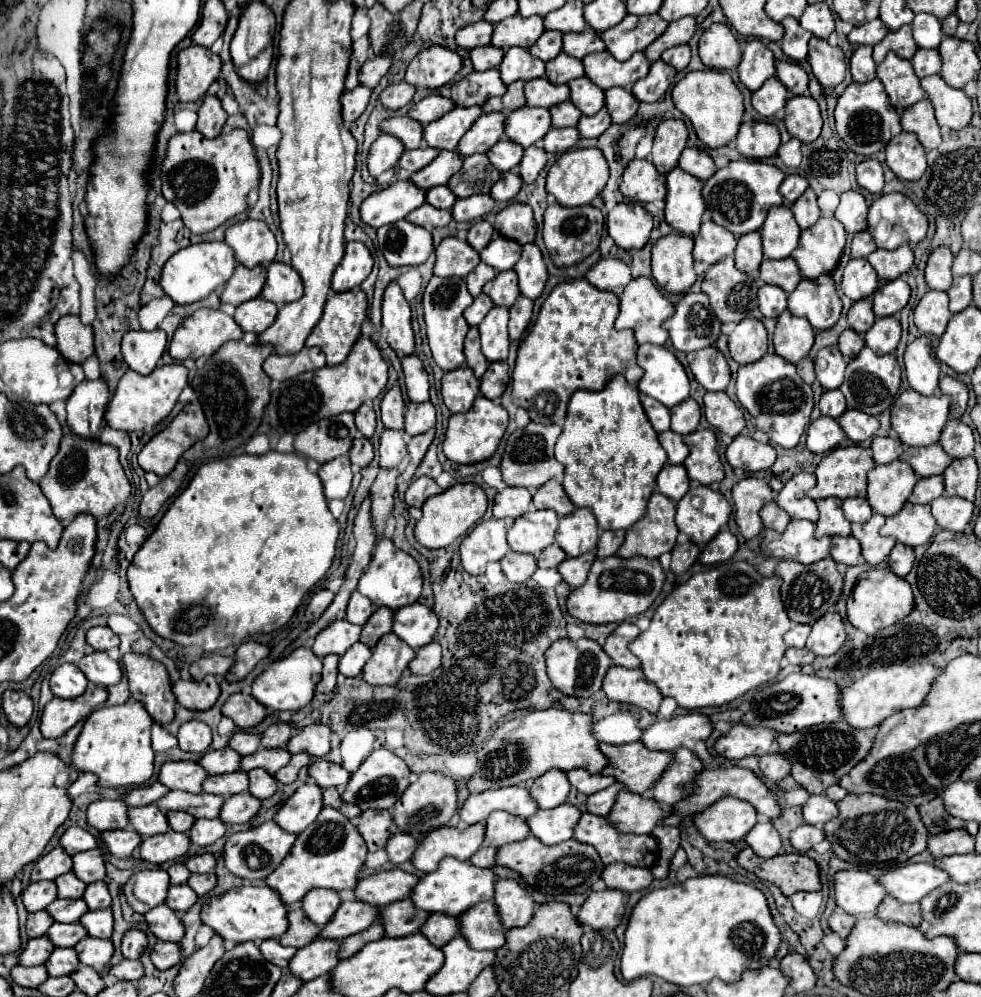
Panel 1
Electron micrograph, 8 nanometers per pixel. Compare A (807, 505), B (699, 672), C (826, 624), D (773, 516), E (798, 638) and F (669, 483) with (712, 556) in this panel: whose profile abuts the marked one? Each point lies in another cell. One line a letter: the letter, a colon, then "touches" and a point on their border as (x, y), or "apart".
A: apart
B: touches (720, 563)
C: apart
D: apart
E: apart
F: apart

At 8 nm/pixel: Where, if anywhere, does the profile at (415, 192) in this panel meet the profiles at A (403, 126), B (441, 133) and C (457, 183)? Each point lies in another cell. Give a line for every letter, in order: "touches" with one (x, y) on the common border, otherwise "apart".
A: apart
B: apart
C: apart

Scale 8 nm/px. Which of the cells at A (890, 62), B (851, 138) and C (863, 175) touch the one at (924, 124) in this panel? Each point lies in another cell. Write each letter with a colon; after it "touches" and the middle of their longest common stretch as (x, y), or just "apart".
A: touches (913, 104)
B: touches (900, 122)
C: apart

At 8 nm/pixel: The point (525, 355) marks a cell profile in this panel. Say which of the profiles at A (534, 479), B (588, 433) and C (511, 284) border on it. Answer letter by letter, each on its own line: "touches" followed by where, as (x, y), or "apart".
A: touches (546, 423)
B: touches (595, 390)
C: apart

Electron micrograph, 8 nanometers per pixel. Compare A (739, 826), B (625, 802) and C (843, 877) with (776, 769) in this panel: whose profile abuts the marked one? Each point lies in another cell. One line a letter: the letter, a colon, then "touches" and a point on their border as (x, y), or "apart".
A: apart
B: apart
C: apart

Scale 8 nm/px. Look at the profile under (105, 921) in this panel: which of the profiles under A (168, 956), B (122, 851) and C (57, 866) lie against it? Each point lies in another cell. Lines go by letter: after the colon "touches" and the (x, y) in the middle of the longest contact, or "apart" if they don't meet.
A: apart
B: apart
C: apart

